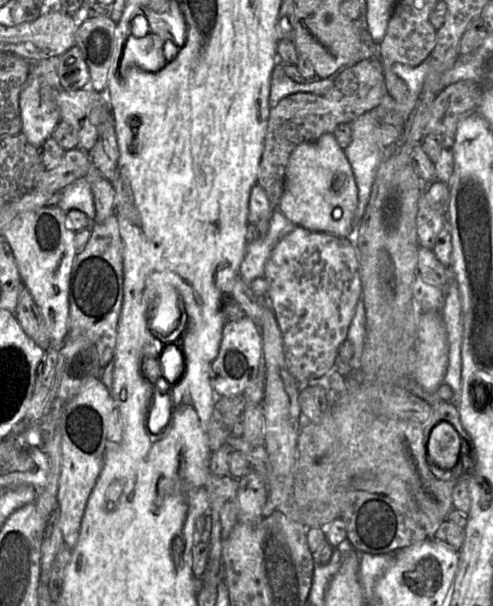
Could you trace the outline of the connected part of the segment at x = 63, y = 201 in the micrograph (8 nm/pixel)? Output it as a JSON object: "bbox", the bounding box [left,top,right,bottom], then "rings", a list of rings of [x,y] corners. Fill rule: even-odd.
{"bbox":[57,178,96,220],"rings":[[[85,178],[76,180],[59,191],[60,199],[57,207],[67,212],[77,209],[87,215],[90,220],[94,220],[96,209],[93,194],[89,182]]]}

